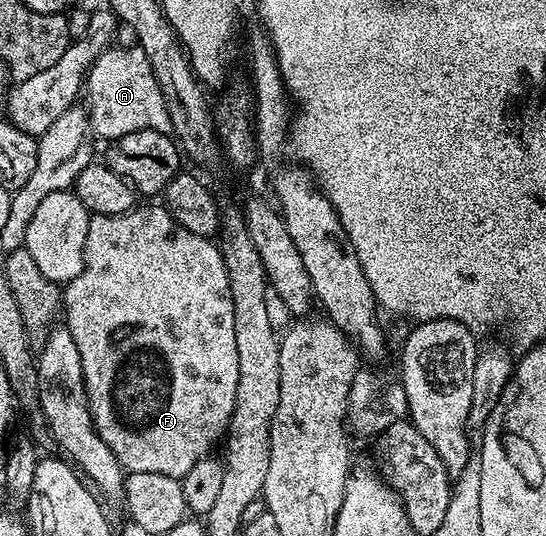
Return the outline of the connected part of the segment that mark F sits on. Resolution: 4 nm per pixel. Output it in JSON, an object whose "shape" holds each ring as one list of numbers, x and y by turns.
{"shape":[[164,205,145,206,128,210,125,214,103,216,93,214,87,228,85,266,64,287,63,322,69,327,79,348,79,360,83,364,83,380,99,436,107,444,122,467,129,472,159,472,178,480,189,472,193,465,210,453,213,441,220,439,229,429,229,421,235,408,235,392,239,384,239,352,235,352,235,312,231,304,231,288,221,246,216,241,199,236,174,220]]}

